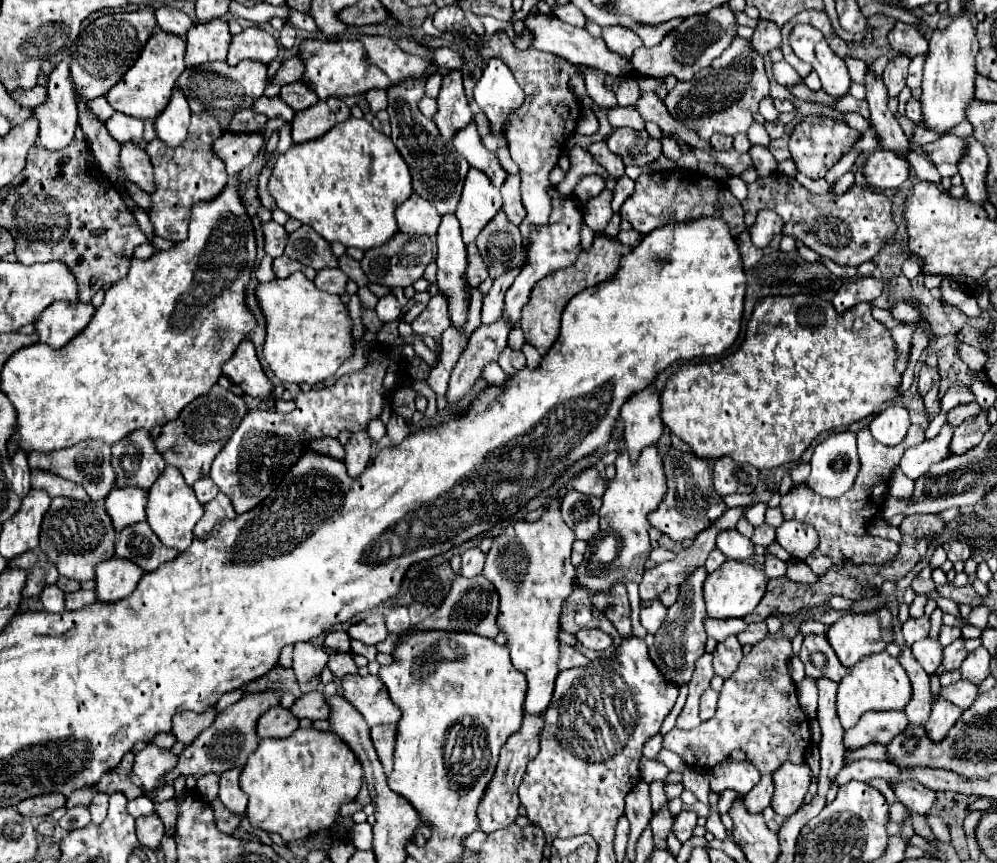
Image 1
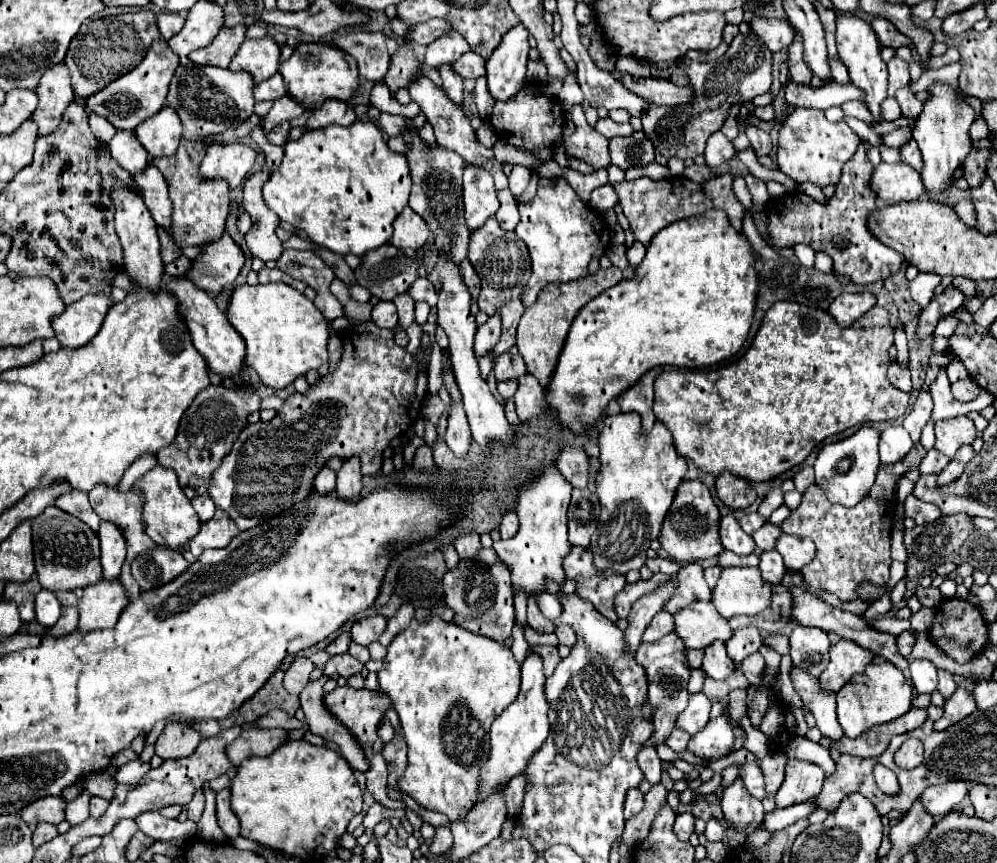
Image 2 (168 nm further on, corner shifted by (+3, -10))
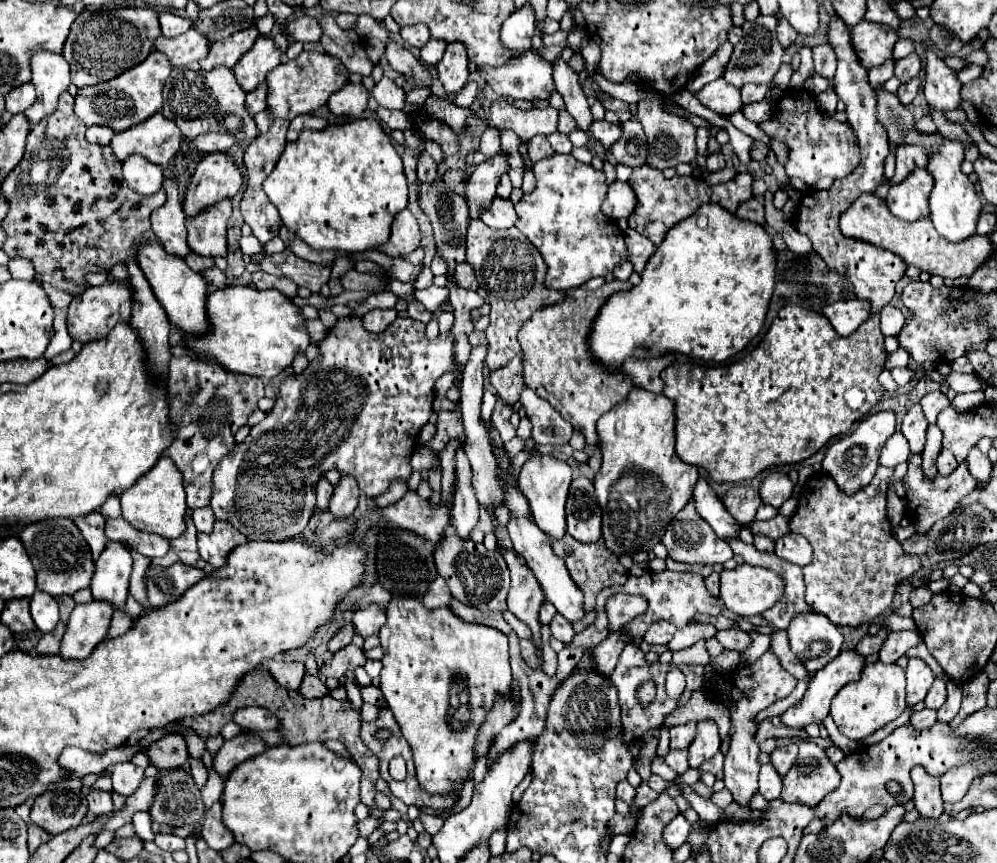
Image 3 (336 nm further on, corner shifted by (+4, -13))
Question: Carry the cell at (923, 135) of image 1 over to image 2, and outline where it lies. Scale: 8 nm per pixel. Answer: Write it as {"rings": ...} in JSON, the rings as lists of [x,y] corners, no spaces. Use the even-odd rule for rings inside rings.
{"rings":[[[909,140],[905,146],[901,146],[899,148],[899,154],[901,154],[901,162],[913,166],[915,170],[921,170],[923,168],[921,152],[919,152],[919,146],[915,144],[915,140]]]}

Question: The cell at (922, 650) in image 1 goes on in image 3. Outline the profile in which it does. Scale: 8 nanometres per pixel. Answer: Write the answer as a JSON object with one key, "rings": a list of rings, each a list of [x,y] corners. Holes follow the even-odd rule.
{"rings":[[[910,659],[908,667],[906,667],[906,701],[910,705],[916,705],[920,701],[924,701],[928,689],[932,687],[934,675],[930,671],[930,667],[924,661],[918,659]]]}

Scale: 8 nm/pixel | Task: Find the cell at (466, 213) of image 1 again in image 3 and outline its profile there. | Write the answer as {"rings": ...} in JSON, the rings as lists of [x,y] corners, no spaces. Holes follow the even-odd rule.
{"rings":[[[502,151],[472,169],[472,173],[466,179],[466,191],[464,191],[470,207],[470,219],[478,219],[482,211],[490,209],[492,199],[496,197],[498,179],[506,171],[508,165]]]}

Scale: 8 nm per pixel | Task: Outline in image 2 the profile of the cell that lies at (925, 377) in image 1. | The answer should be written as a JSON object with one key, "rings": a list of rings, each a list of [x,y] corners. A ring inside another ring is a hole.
{"rings":[[[919,392],[911,412],[907,412],[905,420],[903,420],[903,428],[911,434],[913,442],[919,442],[921,432],[925,428],[925,424],[931,418],[931,410],[933,410],[933,402],[931,402],[931,394],[929,392]]]}

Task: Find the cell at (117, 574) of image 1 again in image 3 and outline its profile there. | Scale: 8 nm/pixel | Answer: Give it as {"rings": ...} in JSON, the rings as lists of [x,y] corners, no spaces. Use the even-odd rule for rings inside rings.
{"rings":[[[108,601],[76,605],[62,639],[60,655],[66,659],[86,659],[90,651],[108,635],[114,607]]]}

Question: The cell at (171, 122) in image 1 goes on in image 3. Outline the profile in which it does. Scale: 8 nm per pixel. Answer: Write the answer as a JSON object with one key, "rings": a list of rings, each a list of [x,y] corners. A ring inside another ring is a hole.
{"rings":[[[154,113],[144,123],[116,133],[110,141],[110,147],[120,161],[132,153],[138,153],[148,161],[166,167],[178,153],[180,143],[182,135],[178,131],[178,125],[170,123],[170,119],[166,119],[164,115]]]}

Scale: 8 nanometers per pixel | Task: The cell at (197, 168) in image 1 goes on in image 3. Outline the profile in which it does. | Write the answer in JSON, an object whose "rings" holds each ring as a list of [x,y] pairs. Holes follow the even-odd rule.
{"rings":[[[222,199],[198,215],[186,217],[188,247],[202,257],[226,257],[226,223],[232,215],[232,201]]]}

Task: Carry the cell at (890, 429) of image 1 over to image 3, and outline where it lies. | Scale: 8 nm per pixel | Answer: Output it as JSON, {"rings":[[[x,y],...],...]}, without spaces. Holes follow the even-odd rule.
{"rings":[[[896,431],[884,445],[880,453],[880,465],[884,467],[896,467],[898,463],[904,463],[910,457],[910,447],[906,443],[906,437]]]}

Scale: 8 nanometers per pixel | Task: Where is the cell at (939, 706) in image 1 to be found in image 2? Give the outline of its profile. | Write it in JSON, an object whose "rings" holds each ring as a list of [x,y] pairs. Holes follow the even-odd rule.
{"rings":[[[957,688],[957,692],[945,702],[945,714],[935,722],[935,730],[945,730],[975,710],[977,710],[977,704],[971,692]]]}

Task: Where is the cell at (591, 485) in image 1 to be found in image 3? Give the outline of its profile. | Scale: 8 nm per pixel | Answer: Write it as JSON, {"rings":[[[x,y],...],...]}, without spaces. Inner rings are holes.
{"rings":[[[524,389],[520,403],[526,409],[526,417],[532,421],[532,439],[548,445],[566,445],[572,435],[572,425],[560,417],[560,413],[532,389]]]}

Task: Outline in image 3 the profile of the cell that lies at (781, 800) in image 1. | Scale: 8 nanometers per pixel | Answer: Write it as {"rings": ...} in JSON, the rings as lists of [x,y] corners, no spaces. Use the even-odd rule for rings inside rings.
{"rings":[[[800,743],[800,753],[798,759],[794,763],[794,767],[788,771],[788,775],[784,777],[784,787],[782,787],[782,795],[780,799],[786,803],[802,803],[808,807],[814,807],[820,803],[820,799],[824,799],[830,791],[834,791],[840,783],[840,775],[836,771],[836,767],[830,763],[826,751],[814,743]]]}

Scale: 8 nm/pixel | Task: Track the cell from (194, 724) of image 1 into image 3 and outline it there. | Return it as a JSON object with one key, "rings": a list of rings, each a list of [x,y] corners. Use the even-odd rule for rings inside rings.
{"rings":[[[166,735],[158,741],[154,741],[148,749],[146,755],[150,759],[150,765],[154,765],[156,769],[164,771],[164,769],[172,769],[172,767],[182,767],[188,763],[190,755],[188,755],[188,747],[186,747],[186,739],[180,735]]]}

